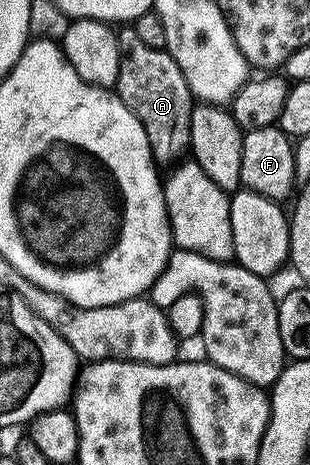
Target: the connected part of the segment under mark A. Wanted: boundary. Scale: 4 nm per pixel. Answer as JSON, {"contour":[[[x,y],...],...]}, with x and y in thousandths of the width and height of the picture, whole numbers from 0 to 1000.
{"contour":[[[432,58],[387,60],[371,82],[384,103],[384,151],[365,191],[403,222],[403,230],[416,230],[429,247],[442,247],[455,273],[468,273],[487,335],[503,348],[526,351],[574,329],[600,331],[616,308],[610,247],[623,202],[597,178],[597,161],[584,161],[584,144],[571,144],[535,105],[474,99],[442,80]]]}

